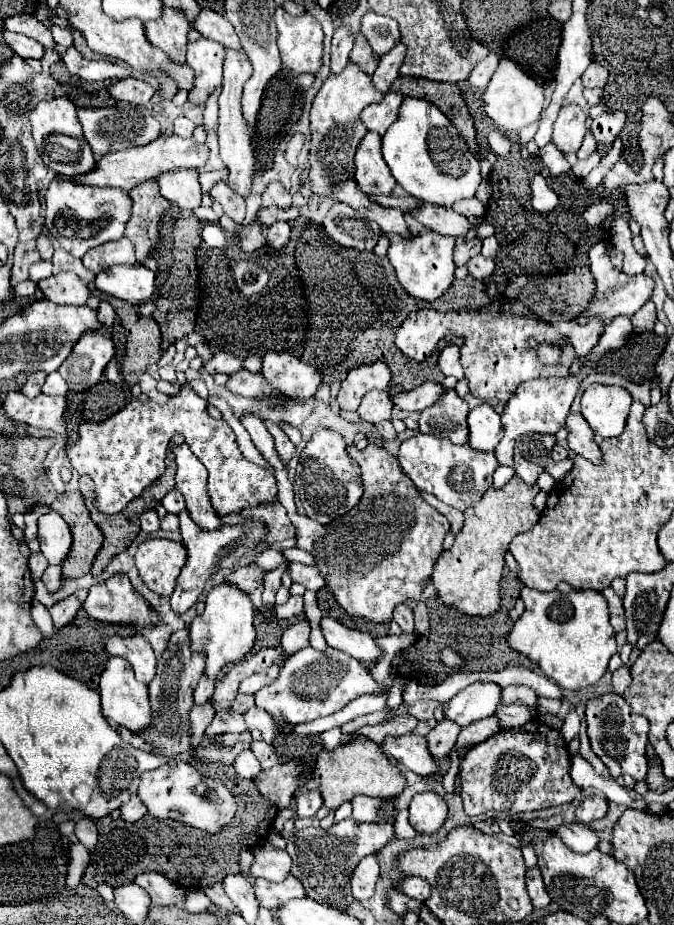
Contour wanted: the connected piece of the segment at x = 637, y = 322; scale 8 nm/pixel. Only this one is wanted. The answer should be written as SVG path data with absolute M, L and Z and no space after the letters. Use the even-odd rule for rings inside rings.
M647 301L633 317L631 317L631 323L633 323L633 329L635 331L653 331L653 325L655 325L657 317L655 317L655 305L651 301Z

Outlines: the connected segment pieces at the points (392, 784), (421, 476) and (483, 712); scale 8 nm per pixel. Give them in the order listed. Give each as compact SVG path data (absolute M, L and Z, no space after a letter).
M351 739L351 743L341 743L333 751L321 751L317 755L313 777L319 783L325 807L333 811L341 803L351 801L355 795L393 799L405 787L405 777L401 771L383 755L377 743L371 743L371 739Z
M415 433L405 439L399 449L399 465L417 485L417 489L435 495L439 501L465 511L473 507L493 483L497 459L489 451L475 451L471 445L453 445L447 437Z
M473 683L447 703L445 717L453 719L453 723L459 727L467 727L473 721L495 713L499 705L499 693L501 689L497 683Z

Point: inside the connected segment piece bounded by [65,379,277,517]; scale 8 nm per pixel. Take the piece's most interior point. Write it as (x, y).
(124, 453)

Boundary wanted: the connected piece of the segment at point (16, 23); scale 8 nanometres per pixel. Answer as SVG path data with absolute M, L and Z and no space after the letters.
M15 15L5 19L5 29L13 31L13 33L23 33L31 39L35 39L37 43L41 43L45 49L51 49L55 45L51 29L47 25L43 25L35 15Z

